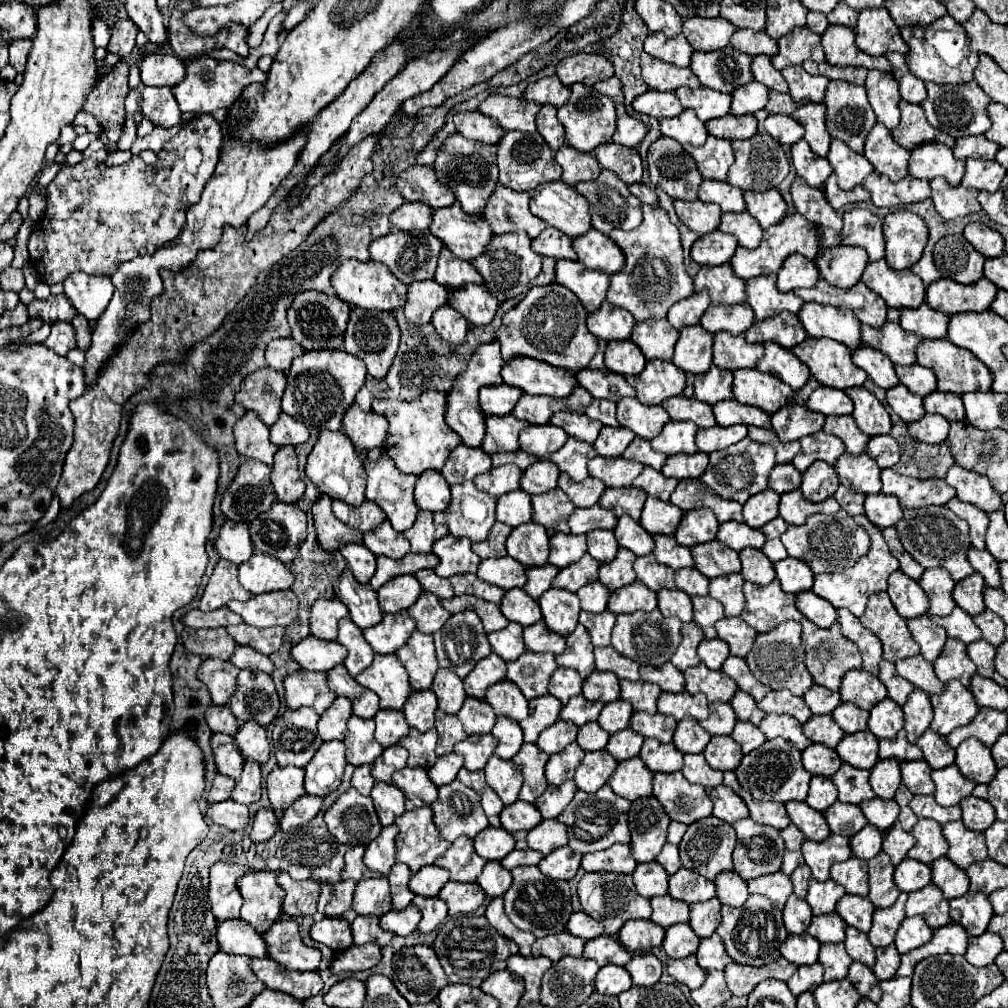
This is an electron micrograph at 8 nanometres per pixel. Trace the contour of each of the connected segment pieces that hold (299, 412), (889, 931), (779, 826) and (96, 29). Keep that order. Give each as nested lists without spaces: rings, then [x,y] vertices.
[[[312,350],[294,358],[286,378],[288,384],[282,398],[282,410],[286,414],[304,422],[308,428],[340,430],[344,412],[354,404],[356,392],[364,386],[366,366],[360,358],[354,358],[344,350]]]
[[[902,892],[898,896],[898,900],[896,900],[894,906],[890,906],[890,908],[878,908],[874,912],[874,922],[872,922],[872,928],[868,932],[868,938],[870,938],[872,946],[888,946],[888,944],[894,942],[896,930],[900,928],[902,920],[906,918],[904,916],[906,898],[908,898],[908,894]]]
[[[724,772],[724,786],[732,788],[746,802],[746,806],[750,810],[750,818],[756,824],[772,826],[776,830],[784,830],[790,824],[790,818],[786,814],[786,808],[780,802],[760,802],[760,800],[754,800],[752,794],[748,794],[748,790],[744,790],[738,784],[734,772]]]
[[[96,18],[94,20],[94,24],[92,24],[92,34],[94,34],[94,44],[96,44],[96,48],[104,48],[106,44],[108,44],[108,40],[110,40],[110,32],[112,32],[112,28],[102,20],[102,18]]]

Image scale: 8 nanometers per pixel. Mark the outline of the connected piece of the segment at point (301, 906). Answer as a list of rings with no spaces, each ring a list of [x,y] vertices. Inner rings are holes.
[[[278,872],[278,884],[284,888],[286,898],[282,904],[284,914],[290,918],[316,914],[316,904],[320,898],[320,882],[316,880],[294,880],[286,872]]]

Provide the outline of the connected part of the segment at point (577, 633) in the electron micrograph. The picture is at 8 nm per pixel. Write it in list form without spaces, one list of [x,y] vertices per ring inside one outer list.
[[[578,624],[574,628],[574,632],[570,636],[566,636],[566,650],[564,654],[556,656],[556,662],[558,666],[564,666],[564,668],[574,668],[578,670],[578,674],[586,680],[596,668],[594,668],[594,656],[592,656],[592,642],[590,642],[590,636],[588,636],[588,630]]]

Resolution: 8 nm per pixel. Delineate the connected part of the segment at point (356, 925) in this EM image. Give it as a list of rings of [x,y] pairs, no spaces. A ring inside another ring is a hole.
[[[356,916],[356,920],[352,922],[352,936],[354,936],[354,944],[378,944],[380,948],[386,946],[394,934],[384,932],[378,924],[378,918],[374,916]]]

